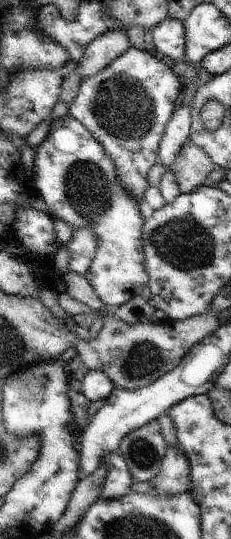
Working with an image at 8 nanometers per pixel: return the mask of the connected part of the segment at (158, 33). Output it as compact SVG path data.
M166 16L153 27L154 47L172 59L181 60L185 54L185 25L182 20Z

